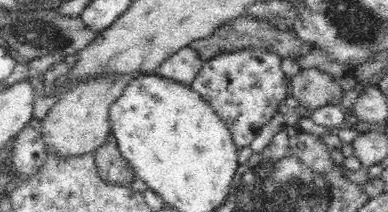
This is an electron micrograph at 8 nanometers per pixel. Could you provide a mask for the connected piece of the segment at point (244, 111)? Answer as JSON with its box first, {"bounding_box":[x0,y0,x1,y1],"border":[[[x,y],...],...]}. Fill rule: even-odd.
{"bounding_box":[191,46,291,147],"border":[[[248,46],[238,51],[224,52],[205,60],[191,88],[207,101],[211,108],[224,120],[235,144],[248,147],[260,131],[278,115],[282,103],[291,95],[291,78],[283,71],[283,57],[265,47]]]}

